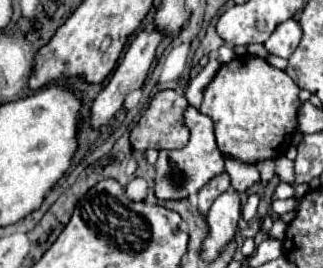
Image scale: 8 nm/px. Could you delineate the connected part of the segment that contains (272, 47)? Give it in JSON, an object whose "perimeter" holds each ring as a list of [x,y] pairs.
{"perimeter":[[[291,18],[291,20],[285,20],[283,24],[279,24],[279,28],[275,28],[271,38],[265,42],[265,48],[269,54],[289,58],[291,52],[299,46],[299,40],[301,40],[301,28],[299,28],[297,20]]]}

